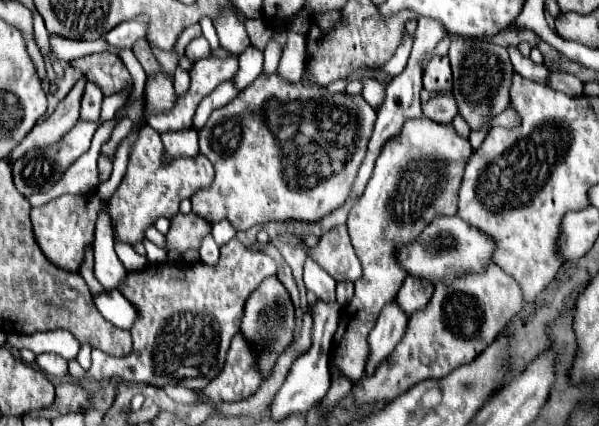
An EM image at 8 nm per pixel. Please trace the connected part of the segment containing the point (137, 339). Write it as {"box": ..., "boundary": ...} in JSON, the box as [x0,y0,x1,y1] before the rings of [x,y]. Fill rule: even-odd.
{"box":[68,239,277,391],"boundary":[[[232,239],[228,245],[220,247],[220,259],[218,265],[206,265],[202,261],[198,263],[150,263],[140,271],[130,271],[124,279],[124,283],[118,285],[118,291],[130,303],[134,305],[138,319],[134,321],[130,333],[132,333],[132,351],[126,357],[112,357],[104,351],[94,349],[92,351],[92,367],[90,371],[84,371],[76,360],[68,362],[68,372],[76,380],[86,379],[100,381],[110,377],[120,377],[124,381],[132,383],[146,383],[152,387],[164,387],[172,385],[172,367],[186,367],[186,387],[200,391],[204,389],[224,367],[226,351],[230,347],[232,337],[240,331],[240,321],[244,315],[244,303],[250,297],[250,293],[266,279],[277,274],[277,267],[268,255],[262,251],[250,251],[246,245],[242,245],[238,239]]]}

